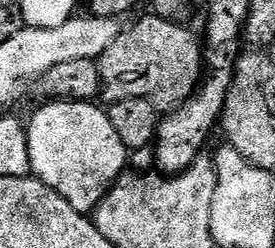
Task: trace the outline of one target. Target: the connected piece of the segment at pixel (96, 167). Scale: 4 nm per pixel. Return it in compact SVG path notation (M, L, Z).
M50 100L35 110L26 129L31 173L83 214L93 213L128 168L128 150L112 126L109 111L98 106L89 100Z

